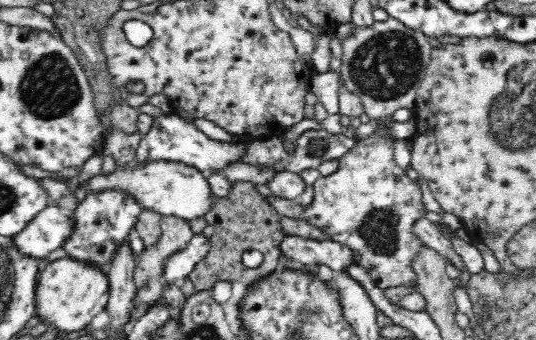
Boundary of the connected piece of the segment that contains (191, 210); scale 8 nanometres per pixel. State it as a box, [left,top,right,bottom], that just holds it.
[80,160,217,223]

